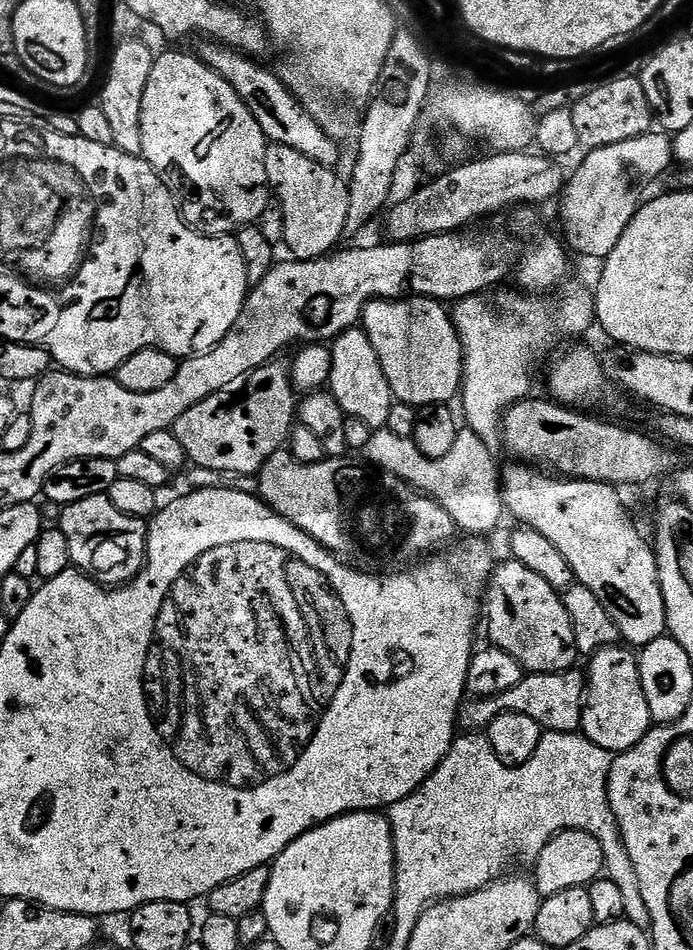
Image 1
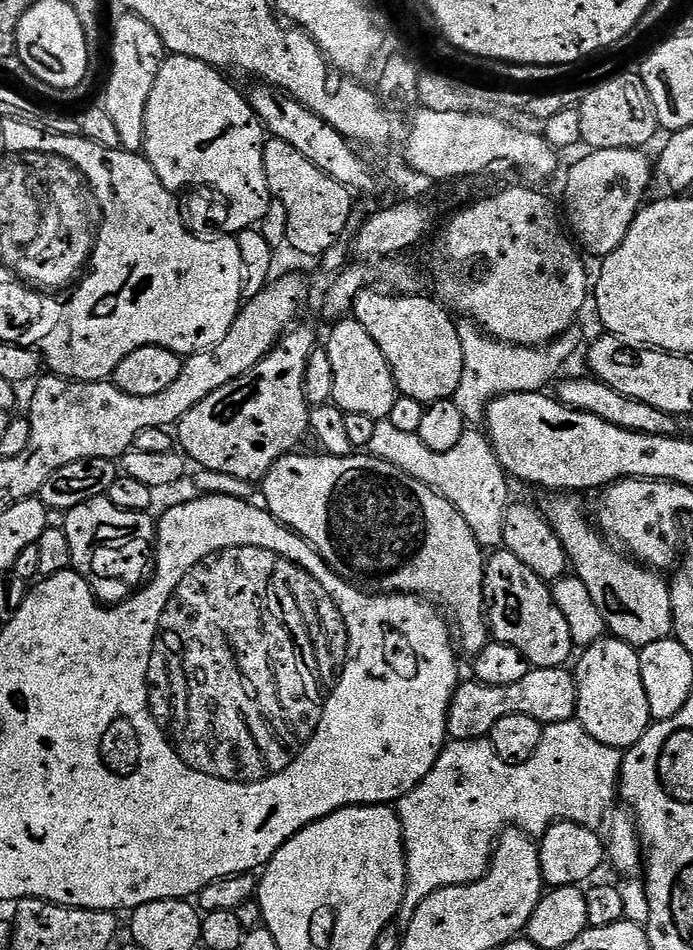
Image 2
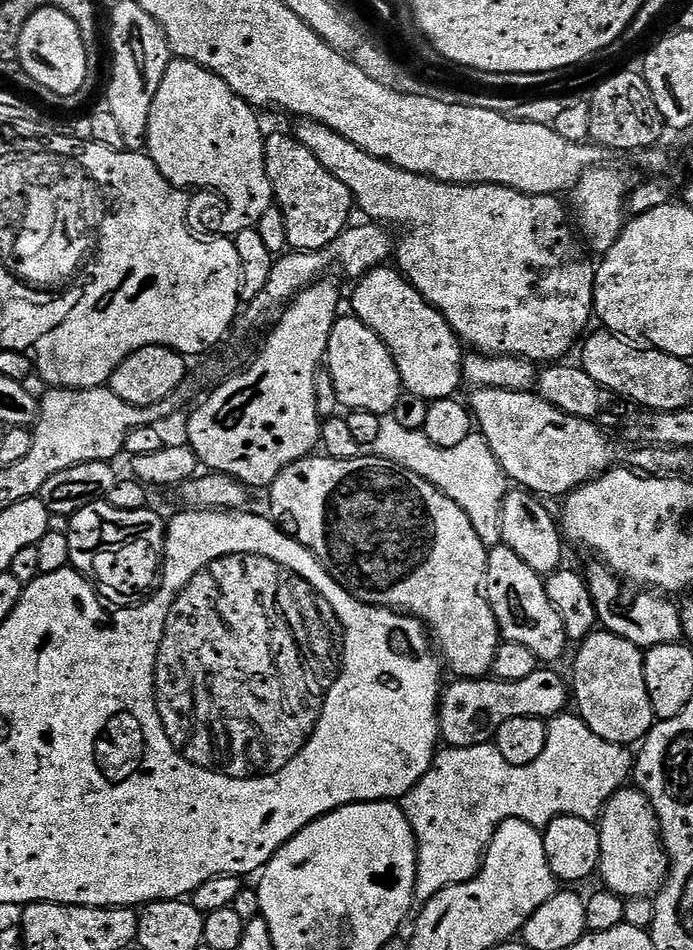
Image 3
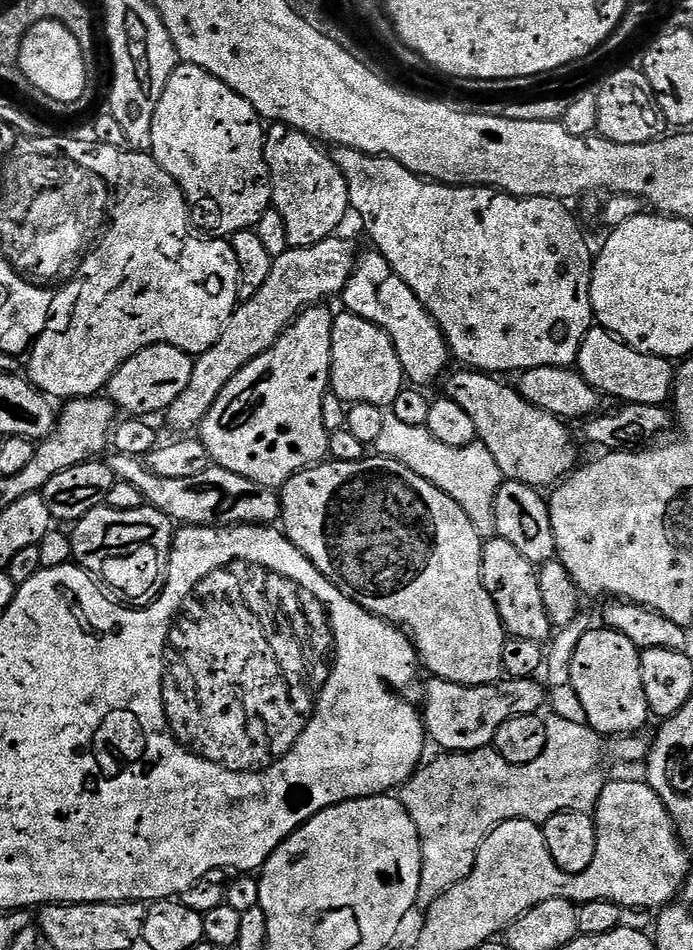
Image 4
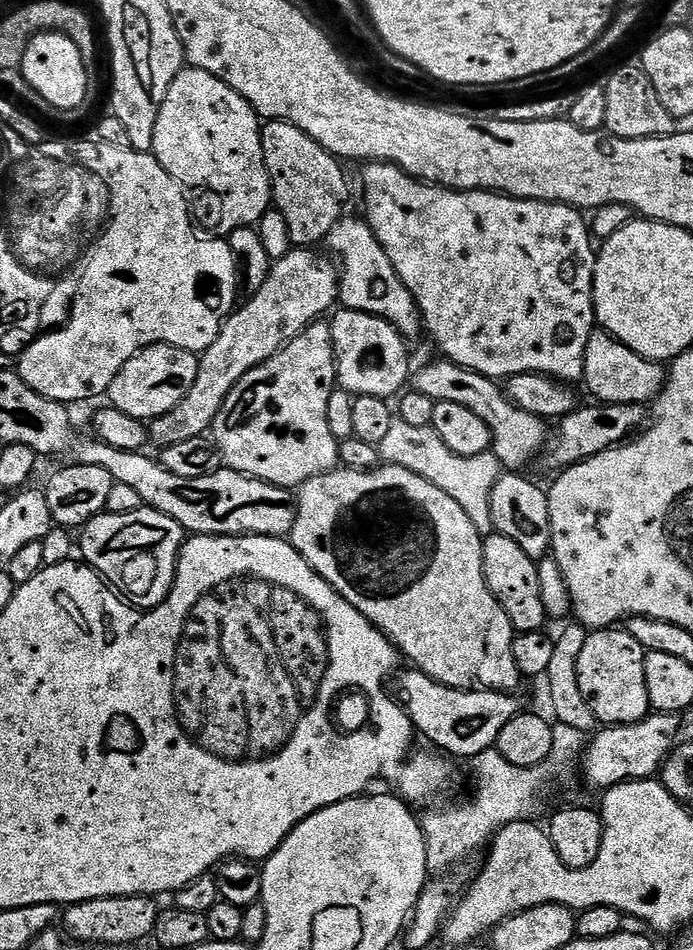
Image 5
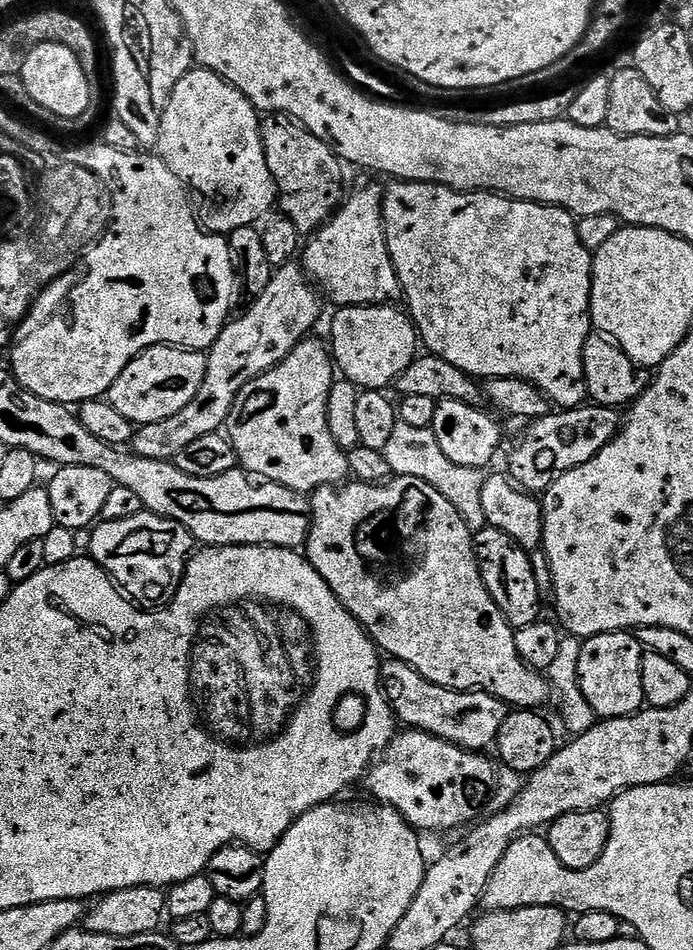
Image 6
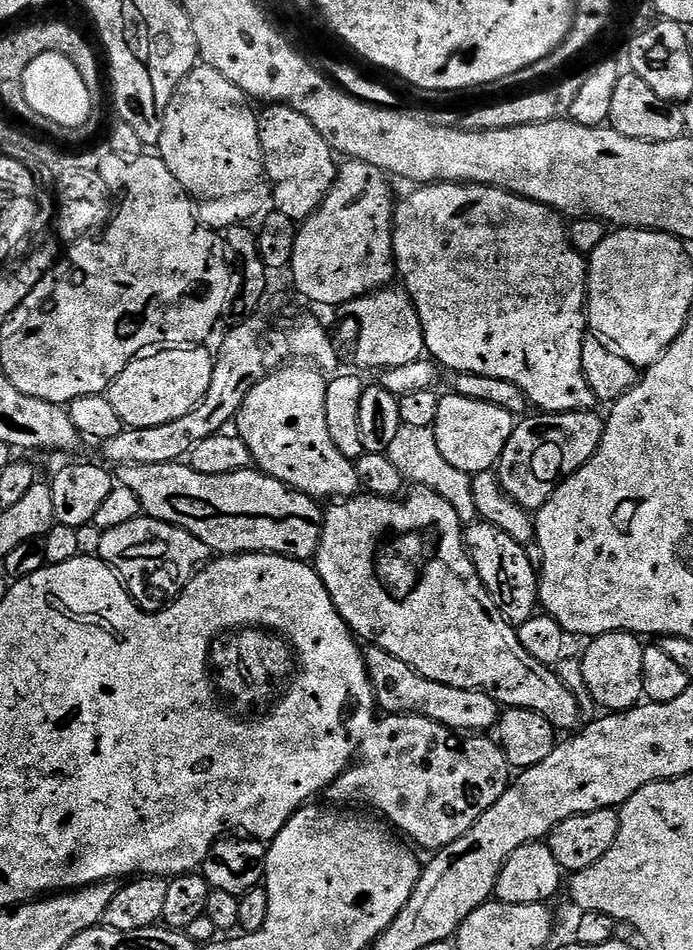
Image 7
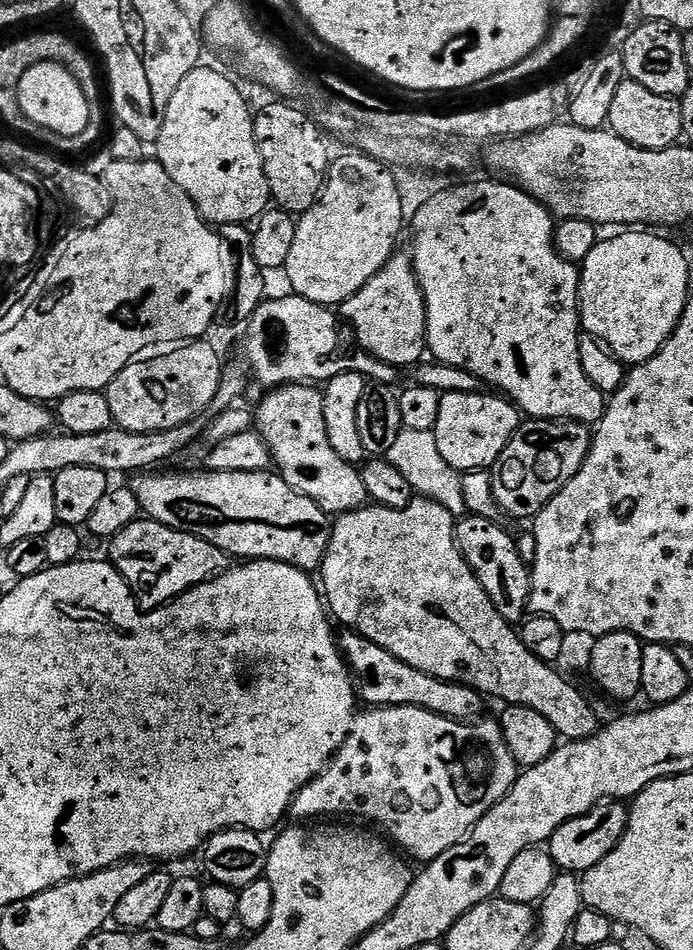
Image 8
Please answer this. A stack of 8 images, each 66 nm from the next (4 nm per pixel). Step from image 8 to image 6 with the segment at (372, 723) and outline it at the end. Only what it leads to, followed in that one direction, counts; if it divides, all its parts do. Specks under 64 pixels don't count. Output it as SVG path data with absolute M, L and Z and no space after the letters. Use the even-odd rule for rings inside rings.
M400 730L392 737L387 748L379 753L375 763L369 767L366 781L368 780L369 790L376 795L373 797L379 803L396 808L404 815L404 821L411 824L413 828L421 833L444 832L447 828L460 828L468 823L471 825L477 819L475 816L479 814L480 807L487 800L489 803L490 797L495 793L498 768L484 755L483 751L460 748L457 744L430 735L429 732Z

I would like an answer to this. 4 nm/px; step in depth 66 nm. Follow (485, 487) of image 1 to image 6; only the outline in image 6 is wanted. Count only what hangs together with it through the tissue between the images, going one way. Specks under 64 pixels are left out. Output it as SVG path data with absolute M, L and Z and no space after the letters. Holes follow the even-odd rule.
M396 423L394 434L390 434L390 442L386 442L383 453L386 462L390 462L393 474L418 478L434 486L434 490L438 490L438 494L442 494L442 498L446 498L446 502L450 502L454 510L458 510L458 514L467 522L473 533L486 527L486 514L482 514L485 469L458 466L458 462L450 462L450 458L446 458L446 453L442 451L442 446L438 446L438 438L434 438L431 428Z

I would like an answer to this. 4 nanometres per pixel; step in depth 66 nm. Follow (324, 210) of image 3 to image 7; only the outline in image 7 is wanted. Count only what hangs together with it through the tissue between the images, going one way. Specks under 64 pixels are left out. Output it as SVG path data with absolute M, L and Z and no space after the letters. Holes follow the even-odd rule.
M269 104L263 111L258 116L258 134L271 203L275 211L286 214L286 218L306 221L319 210L332 189L336 180L337 157L322 134L318 134L312 123L298 114L298 110L287 108L285 104Z

